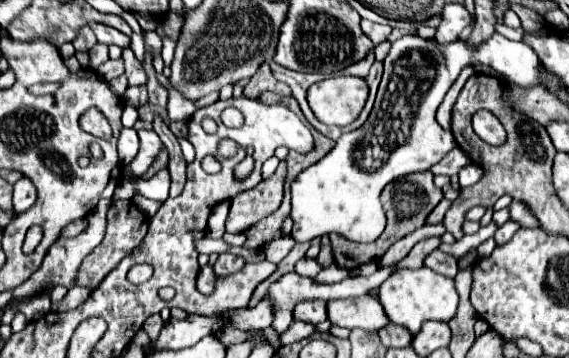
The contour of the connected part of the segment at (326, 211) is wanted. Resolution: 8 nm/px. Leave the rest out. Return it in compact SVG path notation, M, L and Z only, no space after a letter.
M494 32L480 46L480 50L468 48L462 40L448 44L448 62L444 62L444 48L440 48L434 40L424 40L420 36L402 36L392 44L384 60L384 76L376 94L376 102L382 102L382 98L386 98L386 78L390 78L394 62L398 62L402 54L412 52L430 54L430 62L434 62L434 86L426 90L426 98L422 98L410 130L406 130L406 134L394 134L394 130L374 130L374 114L370 114L358 130L342 134L336 146L320 162L302 170L290 184L294 222L290 236L296 242L312 242L314 238L330 232L338 232L352 242L374 242L384 232L386 214L380 204L382 188L398 176L430 170L434 162L440 162L456 146L452 134L436 122L436 110L464 66L486 64L496 72L506 74L512 82L520 86L538 86L540 82L536 80L536 72L540 66L540 58L536 56L536 52L530 46L522 42L512 42L498 32Z

